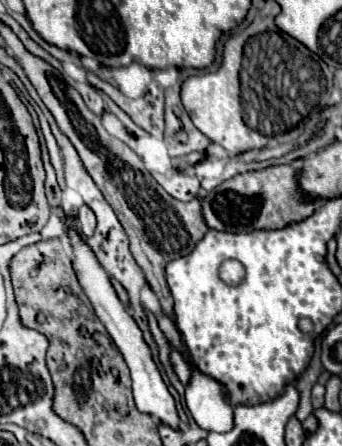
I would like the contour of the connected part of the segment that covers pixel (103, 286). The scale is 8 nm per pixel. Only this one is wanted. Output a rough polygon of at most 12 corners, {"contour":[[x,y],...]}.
{"contour":[[64,216],[72,268],[124,354],[140,412],[178,430],[176,402],[142,330],[78,220]]}

